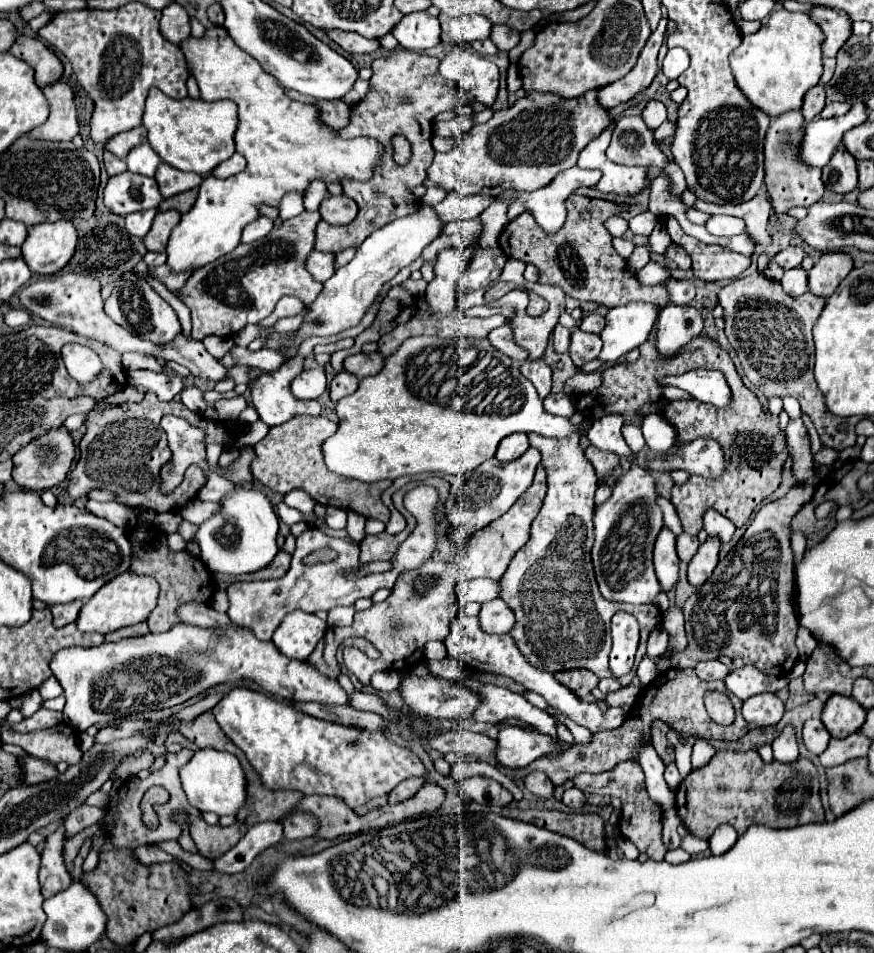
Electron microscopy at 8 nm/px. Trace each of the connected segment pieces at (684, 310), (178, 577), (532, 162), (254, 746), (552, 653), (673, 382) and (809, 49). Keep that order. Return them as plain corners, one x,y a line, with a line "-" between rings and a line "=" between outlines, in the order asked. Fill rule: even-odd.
666,305
658,317
658,351
674,355
692,337
702,333
702,315
692,305
=
148,527
144,531
130,531
128,537
130,537
130,543
134,547
130,571
136,573
136,575
150,575
160,585
158,603
156,603
154,611
148,617
148,625
150,625
152,633
168,631
170,627
180,623
178,617
174,615
178,603
186,603
190,599
198,599
198,601
204,601
204,603
210,601
216,583
210,581
212,575
200,559
188,555
186,551
180,551
180,553
170,551
168,545
166,545
166,535
162,531
158,531
156,527
=
588,91
578,99
558,99
556,95
528,95
518,99
512,107
496,111
488,123
476,125
470,133
455,138
448,153
434,155
434,161
426,173
428,179
442,187
446,193
454,191
458,195
476,195
492,187
500,187
502,191
536,191
550,185
560,171
574,167
580,151
592,139
596,139
610,121
612,119
608,111
602,111
602,107
598,107
596,91
=
236,687
228,695
224,695
214,705
212,713
224,735
238,749
246,753
246,759
258,773
262,785
270,791
290,789
290,791
300,791
304,795
332,795
342,799
350,809
356,809
376,797
388,795
404,779
426,777
426,767
422,765
418,755
386,739
382,731
368,731
368,729
322,721
302,711
296,711
290,703
278,703
272,697
266,697
264,693
256,693
244,687
=
573,432
564,439
550,439
536,433
528,435
530,445
540,449
542,465
548,471
548,495
538,517
532,521
528,543
512,557
506,573
498,581
498,597
514,611
516,625
508,633
524,657
530,659
530,665
546,669
548,673
568,671
568,669
588,669
596,677
612,677
608,667
610,655
610,619
616,611
626,611
628,605
608,601
600,595
592,563
590,547
594,543
594,491
596,491
596,471
580,449
578,432
=
689,371
682,375
662,377
660,383
664,387
678,387
690,393
694,399
716,407
724,407
724,403
730,403
730,387
720,371
=
772,11
758,33
746,35
732,51
730,65
742,93
770,117
802,107
804,93
818,85
822,77
822,41
824,33
808,13

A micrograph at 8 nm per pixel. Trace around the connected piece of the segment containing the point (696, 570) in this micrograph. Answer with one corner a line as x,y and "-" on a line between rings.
708,537
688,563
688,581
694,587
700,587
714,571
718,563
718,551
720,551
720,539
718,537

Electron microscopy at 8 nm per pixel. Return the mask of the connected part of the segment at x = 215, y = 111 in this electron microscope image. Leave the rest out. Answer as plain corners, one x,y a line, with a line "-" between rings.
152,87
144,109
144,127
148,129
148,143
158,151
160,159
180,171
192,171
202,177
230,159
234,153
234,131
238,113
230,101
202,101
202,99
172,99
160,89

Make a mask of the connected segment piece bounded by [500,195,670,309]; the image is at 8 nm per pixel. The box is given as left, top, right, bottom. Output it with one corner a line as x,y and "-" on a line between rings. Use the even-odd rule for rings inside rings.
570,195
566,199
566,211
566,223
556,233
546,233
534,221
534,215
530,211
524,211
520,217
510,221
500,233
502,251
512,259
536,265
540,271
538,283
558,285
564,289
566,295
572,295
578,301
592,301
598,305
606,305
608,309
636,301
654,303
658,305
658,309
670,303
670,295
664,285
640,285
636,275
624,269
626,259
616,255
612,247
612,235
606,231
604,221
624,211
622,205
588,199
582,195

